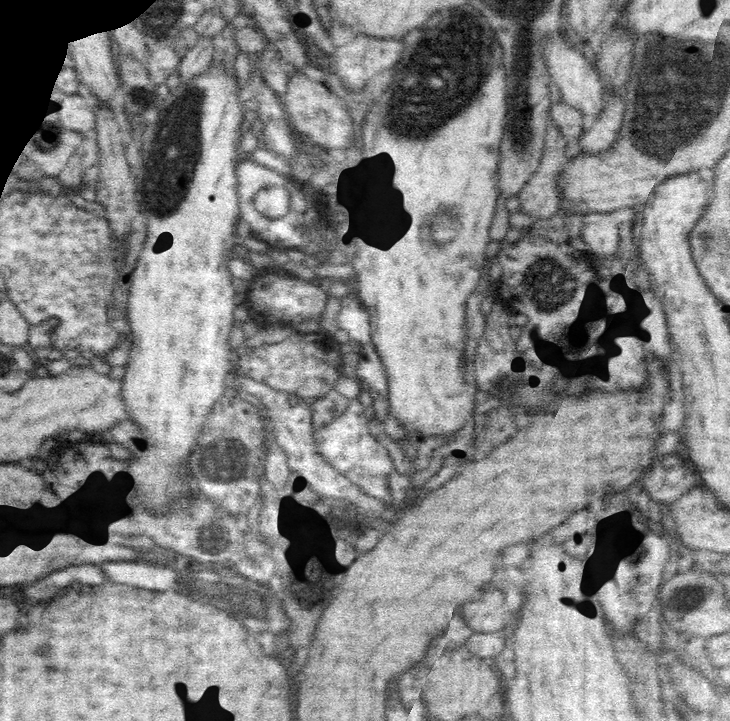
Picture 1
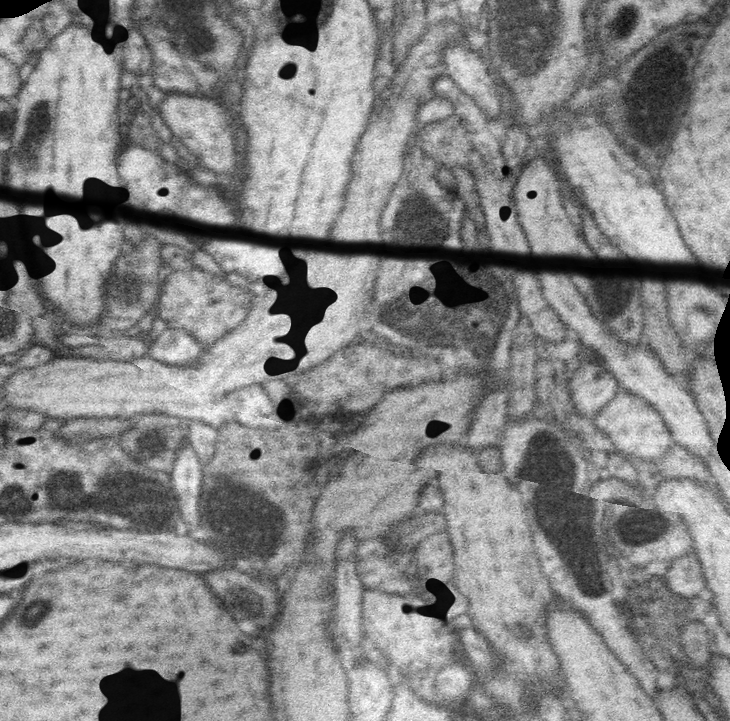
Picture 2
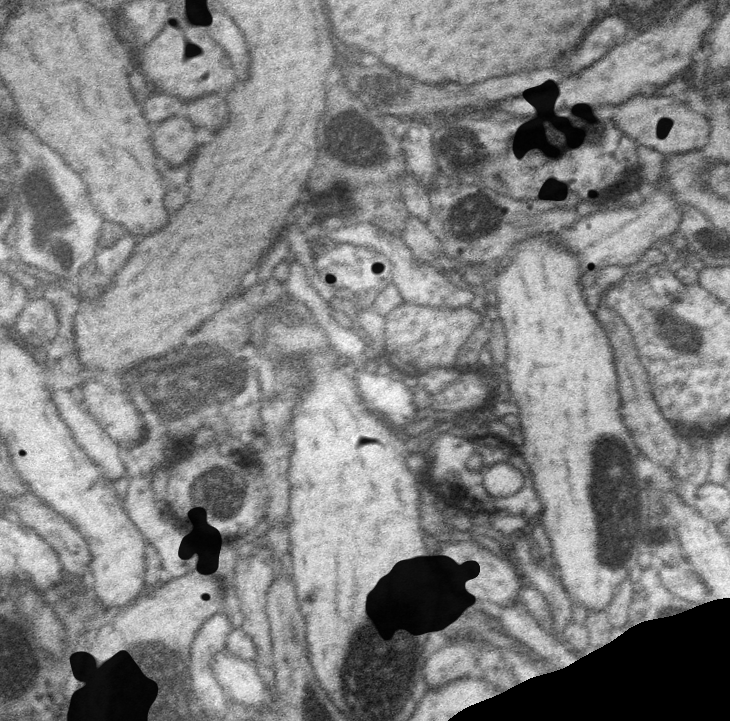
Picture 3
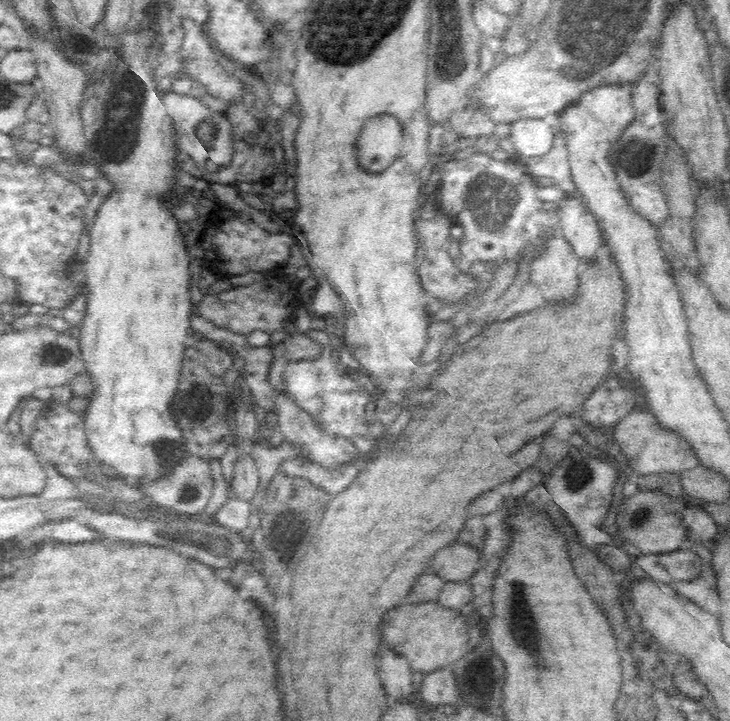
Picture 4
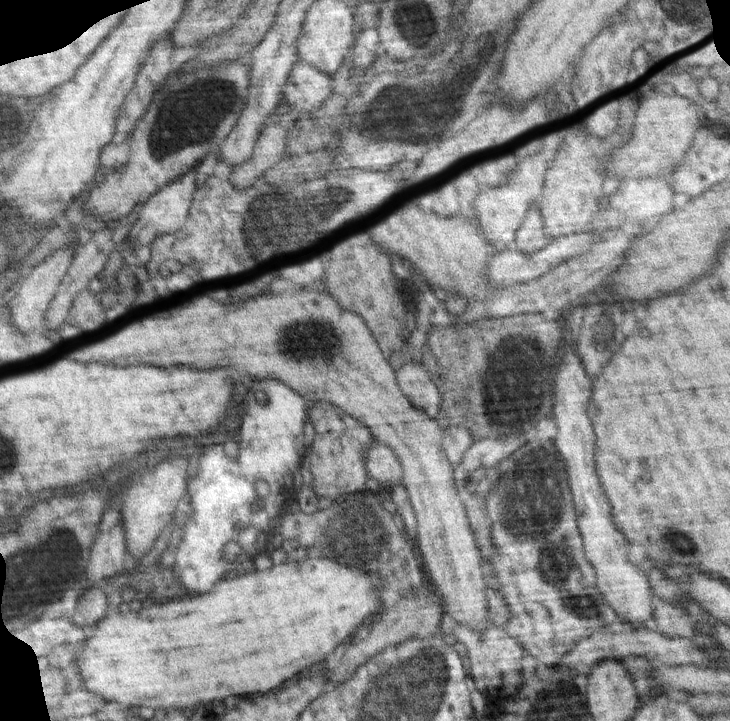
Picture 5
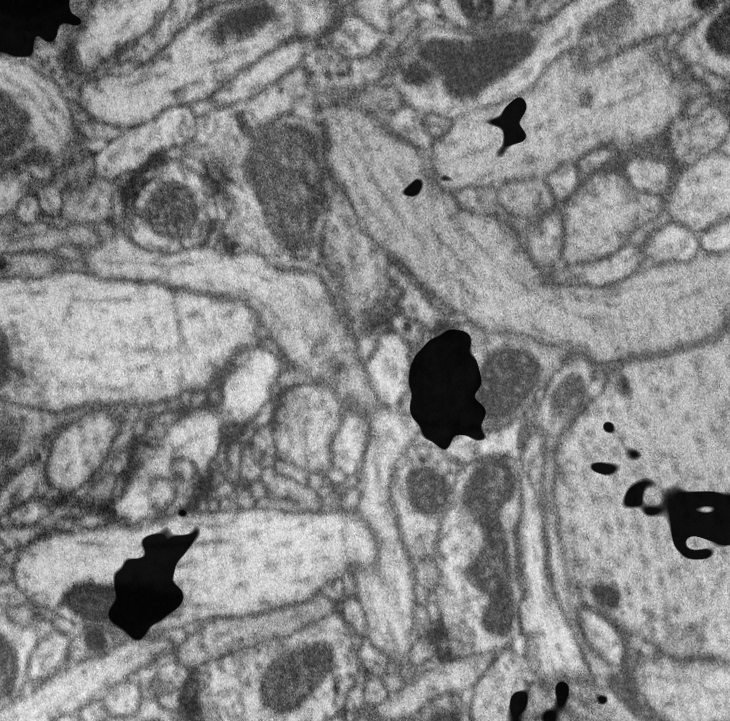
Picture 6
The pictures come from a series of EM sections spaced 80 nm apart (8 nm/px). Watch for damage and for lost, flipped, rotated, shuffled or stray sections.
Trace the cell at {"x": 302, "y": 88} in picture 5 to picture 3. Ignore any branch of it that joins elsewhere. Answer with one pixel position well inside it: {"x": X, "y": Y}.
{"x": 38, "y": 322}

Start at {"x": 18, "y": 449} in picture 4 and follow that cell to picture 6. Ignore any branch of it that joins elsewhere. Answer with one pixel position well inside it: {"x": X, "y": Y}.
{"x": 499, "y": 696}

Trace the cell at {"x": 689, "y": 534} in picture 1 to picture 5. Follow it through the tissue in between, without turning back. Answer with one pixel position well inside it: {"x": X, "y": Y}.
{"x": 328, "y": 32}

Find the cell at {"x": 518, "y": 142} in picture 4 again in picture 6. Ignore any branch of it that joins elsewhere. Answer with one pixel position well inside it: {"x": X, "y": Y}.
{"x": 138, "y": 146}

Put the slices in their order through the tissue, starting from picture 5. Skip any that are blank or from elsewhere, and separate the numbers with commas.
5, 2, 6, 3, 1, 4

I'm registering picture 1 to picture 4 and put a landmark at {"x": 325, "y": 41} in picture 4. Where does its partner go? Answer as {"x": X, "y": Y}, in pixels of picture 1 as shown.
{"x": 395, "y": 121}

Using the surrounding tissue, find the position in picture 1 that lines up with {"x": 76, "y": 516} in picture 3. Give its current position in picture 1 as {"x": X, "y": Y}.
{"x": 698, "y": 280}

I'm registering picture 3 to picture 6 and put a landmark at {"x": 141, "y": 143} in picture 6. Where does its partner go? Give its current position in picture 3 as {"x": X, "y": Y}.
{"x": 157, "y": 533}

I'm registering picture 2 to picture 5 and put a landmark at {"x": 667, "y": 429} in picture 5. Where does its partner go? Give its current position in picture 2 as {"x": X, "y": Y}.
{"x": 149, "y": 635}

